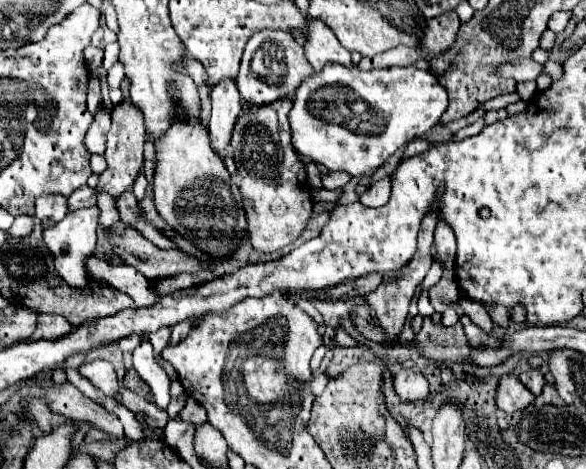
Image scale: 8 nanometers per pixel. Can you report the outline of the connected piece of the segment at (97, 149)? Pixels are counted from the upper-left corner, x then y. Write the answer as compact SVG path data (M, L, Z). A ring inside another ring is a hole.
M101 104L99 110L95 112L95 120L87 132L87 138L85 138L85 146L91 154L103 154L105 152L105 136L107 136L107 130L111 126L111 116L109 116L109 110Z

